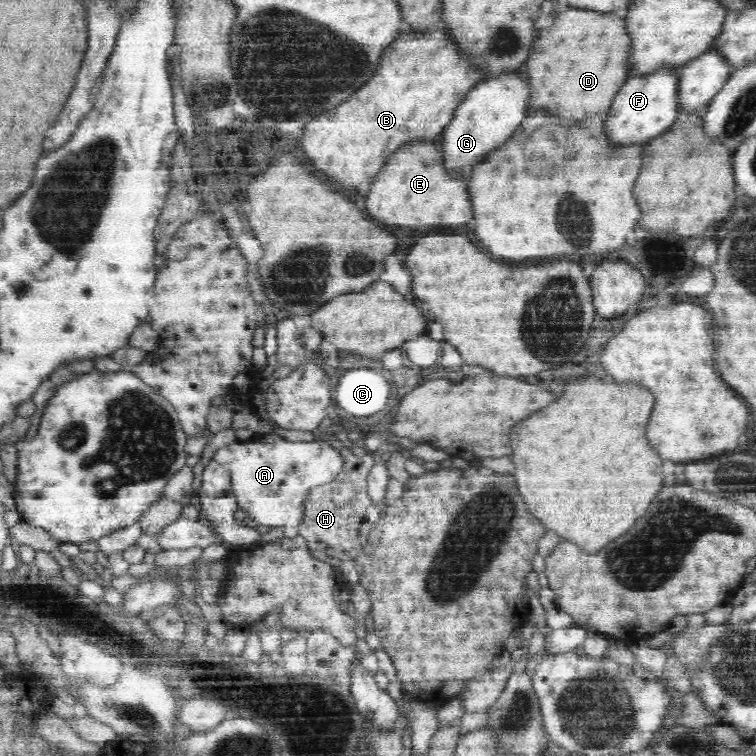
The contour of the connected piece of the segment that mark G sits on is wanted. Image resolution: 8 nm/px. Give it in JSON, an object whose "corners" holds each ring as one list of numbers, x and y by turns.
{"corners":[[516,69,514,72,501,74,500,77,486,78,478,83,456,106,454,119,448,122,438,140,442,143,443,168,450,174,468,172,474,165,484,161,485,156,497,149,512,136,512,133,522,124,526,118,526,98,530,98,530,90,526,90,526,74]]}

